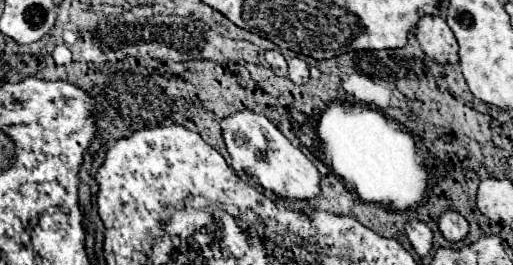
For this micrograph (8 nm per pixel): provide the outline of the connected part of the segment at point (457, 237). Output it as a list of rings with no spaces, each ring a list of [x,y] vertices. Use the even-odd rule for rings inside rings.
[[[452,208],[446,210],[440,216],[438,226],[440,226],[440,232],[444,234],[444,238],[448,242],[460,242],[468,234],[468,222],[466,222],[466,218],[460,212],[452,210]]]

